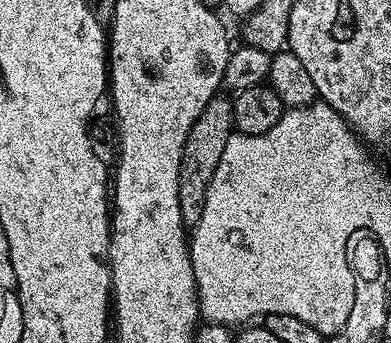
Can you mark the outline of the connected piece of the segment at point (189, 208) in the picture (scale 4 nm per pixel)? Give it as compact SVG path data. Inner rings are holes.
M229 96L212 98L203 108L199 120L191 124L191 132L187 132L187 144L183 144L183 160L179 160L179 208L186 227L196 226L203 212L203 200L207 196L207 188L211 184L211 176L215 176L215 168L219 168L219 156L223 156L223 148L227 148L227 140L234 137L233 98Z

